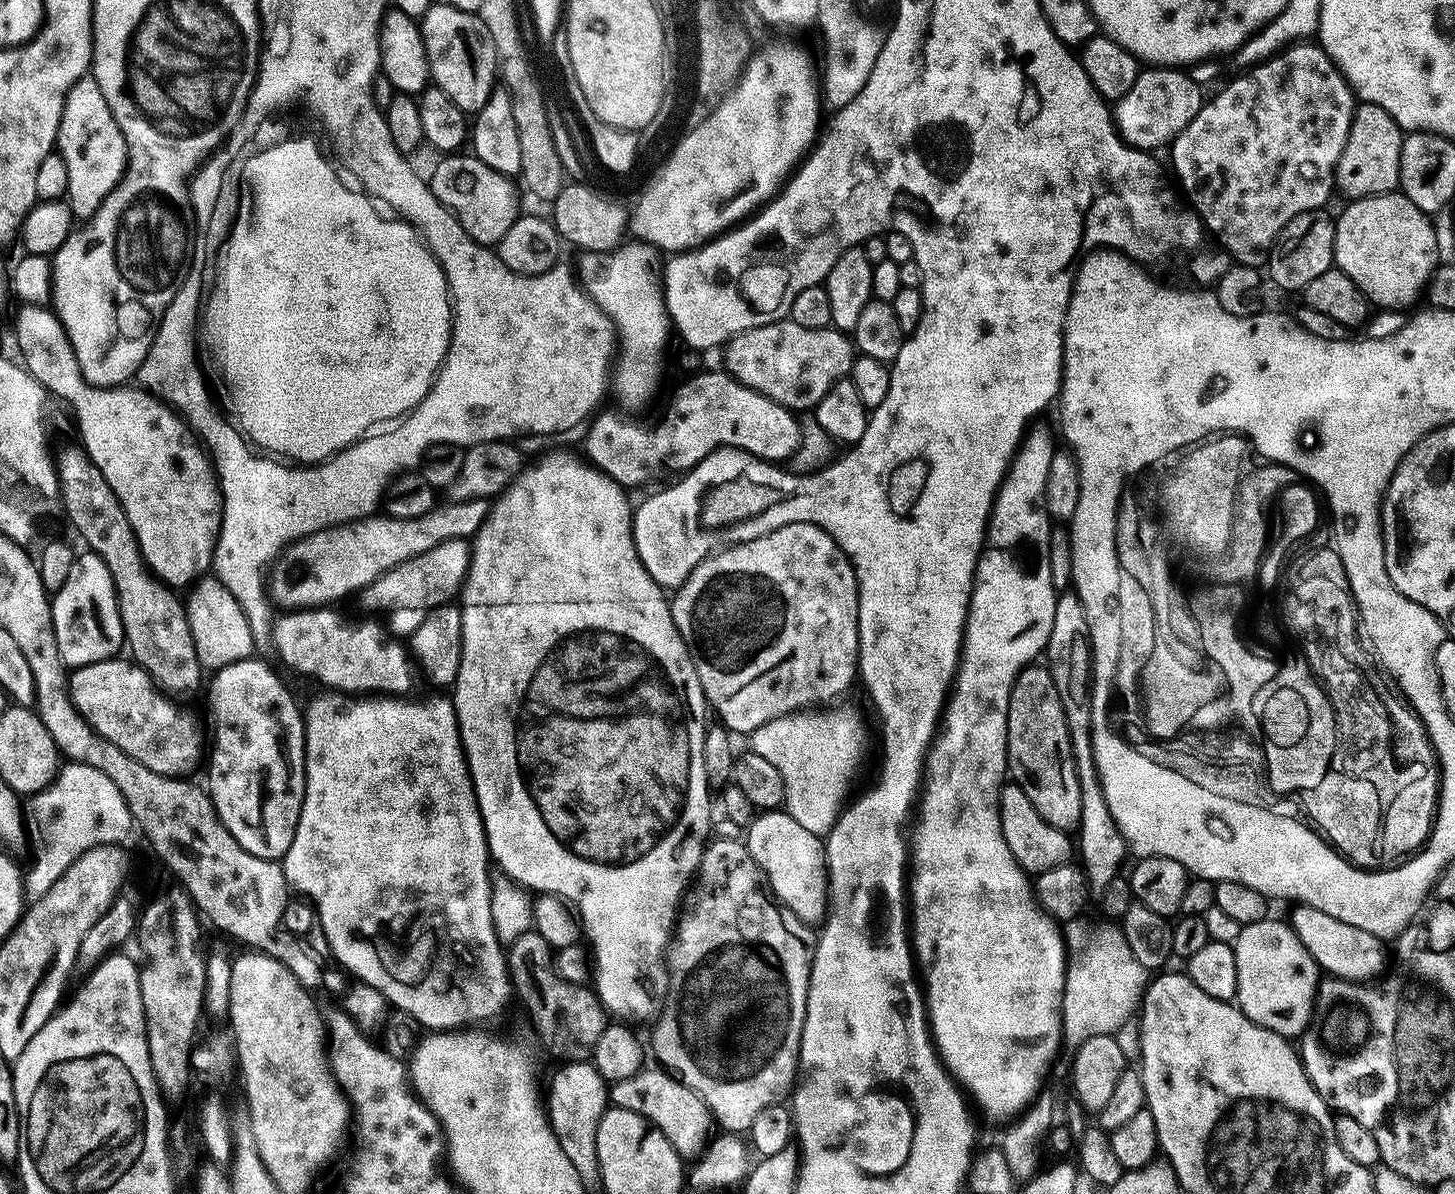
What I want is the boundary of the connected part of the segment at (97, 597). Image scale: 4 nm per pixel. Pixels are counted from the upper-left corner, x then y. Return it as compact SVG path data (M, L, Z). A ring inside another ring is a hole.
M87 550L81 552L81 556L79 553L73 559L66 582L62 582L50 600L58 654L65 666L72 670L119 657L125 647L124 627L110 570L106 570L106 562L94 553Z

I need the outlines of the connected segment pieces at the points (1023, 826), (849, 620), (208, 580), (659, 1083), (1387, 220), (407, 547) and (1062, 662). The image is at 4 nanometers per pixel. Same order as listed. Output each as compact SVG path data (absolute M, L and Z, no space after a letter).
M1008 782L1000 790L1000 821L1002 834L1006 838L1006 846L1010 846L1010 854L1020 863L1021 868L1029 874L1039 874L1046 870L1054 870L1054 866L1069 863L1074 856L1074 844L1068 841L1069 833L1055 829L1041 817L1034 804L1015 782Z
M793 526L791 528L779 528L762 538L754 538L750 542L742 542L741 544L733 544L729 547L720 549L719 552L712 553L711 556L705 558L696 569L688 573L688 577L684 579L683 584L675 589L674 595L671 597L672 617L674 618L674 626L678 626L678 634L682 634L682 638L686 642L686 646L692 655L694 666L698 670L698 678L704 687L704 699L707 707L712 708L720 715L719 723L723 725L729 733L744 732L750 734L754 730L758 730L766 722L777 720L780 716L790 716L792 713L807 709L809 706L820 706L824 699L832 699L834 696L840 695L844 688L848 687L852 679L856 680L858 676L858 661L860 658L860 631L858 630L858 606L860 605L860 591L856 585L856 571L852 569L852 563L846 558L846 554L836 545L834 538L830 538L830 534L826 534L821 528L811 526Z
M215 575L199 577L192 592L184 602L195 653L203 669L216 671L236 661L249 659L255 644L250 634L248 617L238 606L237 600Z
M659 1066L645 1067L630 1080L615 1081L610 1088L610 1100L617 1108L625 1108L646 1117L653 1128L666 1134L670 1146L674 1146L682 1158L698 1155L704 1143L708 1144L713 1135L714 1117L705 1106L703 1098Z
M1399 191L1384 192L1380 196L1364 196L1351 201L1336 221L1336 258L1335 267L1345 272L1362 290L1362 294L1373 305L1380 308L1408 308L1416 299L1421 299L1432 273L1438 267L1436 260L1436 232L1432 229L1429 213L1418 210L1410 198Z
M487 499L459 500L448 502L442 508L436 508L433 512L424 512L410 516L393 514L393 516L380 516L373 514L364 516L360 520L351 520L345 524L336 524L334 527L324 528L322 531L312 532L300 540L295 540L286 550L286 556L292 560L298 560L302 564L309 564L310 570L294 584L271 587L270 594L278 600L280 609L286 612L311 610L313 608L327 607L334 601L352 592L359 593L377 580L384 572L388 572L394 566L414 558L418 554L426 554L426 550L432 550L447 540L462 540L475 535L481 522L488 516L490 504Z
M1064 590L1056 597L1054 626L1050 630L1046 649L1046 667L1053 679L1058 698L1064 708L1072 757L1075 760L1077 778L1081 788L1081 820L1078 825L1078 856L1081 856L1084 875L1088 877L1089 889L1099 890L1111 880L1117 879L1120 863L1126 857L1124 836L1116 828L1110 810L1106 806L1104 791L1096 777L1096 763L1092 757L1093 709L1090 707L1090 681L1092 678L1092 642L1088 638L1086 610L1075 591Z

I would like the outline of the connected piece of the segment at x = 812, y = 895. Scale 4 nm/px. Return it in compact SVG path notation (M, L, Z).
M764 810L748 825L746 843L771 895L798 919L819 925L830 908L825 841L806 826L798 826L787 810Z

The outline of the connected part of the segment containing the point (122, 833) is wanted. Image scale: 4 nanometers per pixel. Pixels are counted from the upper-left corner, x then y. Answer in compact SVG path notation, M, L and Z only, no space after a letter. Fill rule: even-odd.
M65 763L57 771L55 780L43 791L35 793L31 800L40 849L36 852L32 870L23 881L22 892L32 902L43 898L83 852L97 848L99 844L120 844L134 828L130 810L122 794L118 794L118 786L114 786L102 770L94 770L94 766Z

